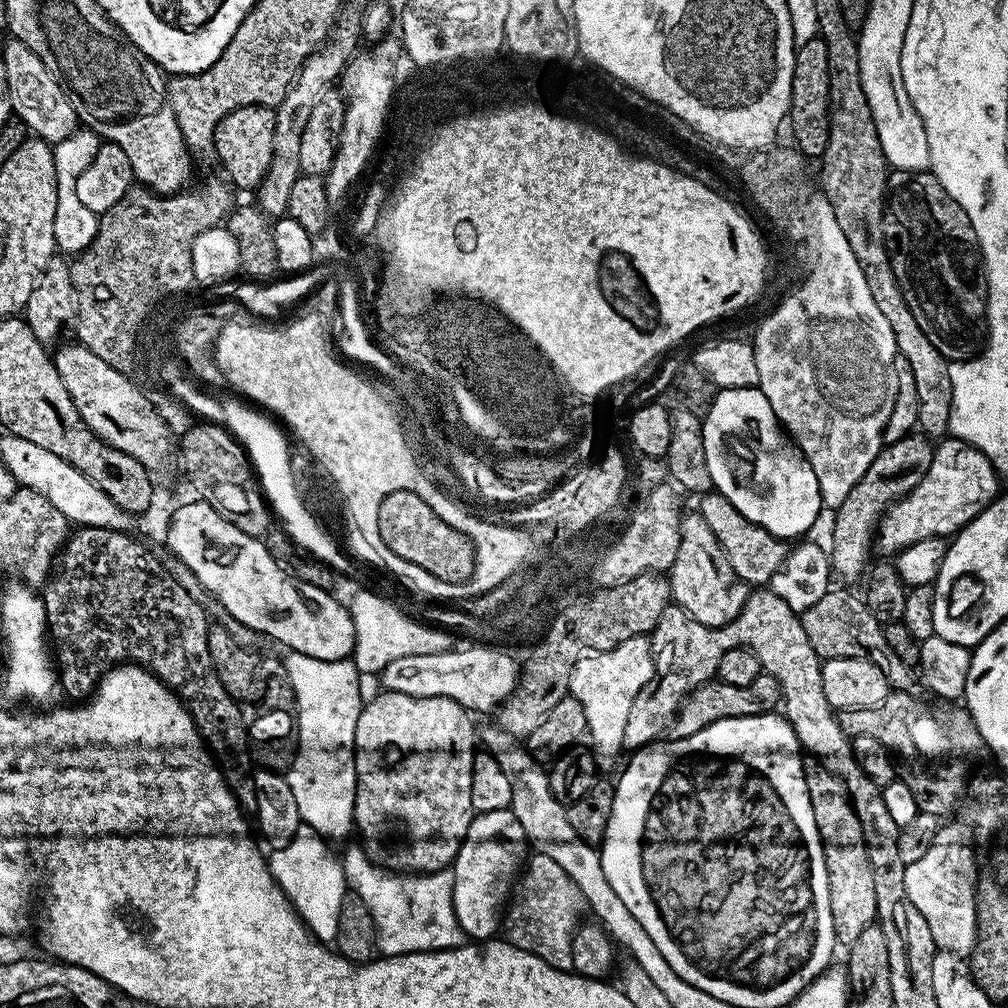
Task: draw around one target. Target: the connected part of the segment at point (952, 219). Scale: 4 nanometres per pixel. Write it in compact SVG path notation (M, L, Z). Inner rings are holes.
M898 170L888 178L886 212L887 216L883 221L884 245L888 248L888 255L892 257L892 266L898 277L898 286L906 298L914 318L918 321L918 326L922 326L926 338L930 338L930 342L934 342L934 346L949 362L967 360L977 355L983 349L988 335L988 277L984 270L984 255L980 253L978 234L974 234L974 226L970 222L970 218L966 218L966 210L962 210L962 206L953 196L946 194L946 186L942 186L942 182L938 182L938 178L932 171L902 172Z

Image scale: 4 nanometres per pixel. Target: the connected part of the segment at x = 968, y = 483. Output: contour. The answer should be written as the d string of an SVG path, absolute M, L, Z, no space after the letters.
M941 439L935 445L926 478L922 478L922 482L918 482L908 496L902 497L897 504L891 504L887 513L880 517L875 547L879 551L881 548L884 554L899 554L904 548L923 539L951 537L996 499L1000 487L1002 481L986 454L964 440Z

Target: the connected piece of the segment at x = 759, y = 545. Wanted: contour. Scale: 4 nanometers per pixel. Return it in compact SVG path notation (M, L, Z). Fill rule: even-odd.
M713 490L701 495L699 500L699 514L713 530L714 537L725 551L726 558L730 558L734 574L738 574L738 578L749 586L767 585L772 575L782 567L784 559L788 557L789 545L774 534L762 530L762 526L742 518L742 514L738 514L738 510L734 510L734 506L730 506L730 502L726 502L726 498L720 492Z

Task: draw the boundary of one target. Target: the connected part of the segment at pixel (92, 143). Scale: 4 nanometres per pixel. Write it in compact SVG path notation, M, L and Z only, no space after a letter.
M81 129L67 136L62 142L53 147L56 181L58 182L58 210L54 210L54 238L57 249L61 253L79 254L91 246L100 229L97 213L86 210L82 202L78 202L78 178L86 166L97 157L101 146L99 136L89 129Z

